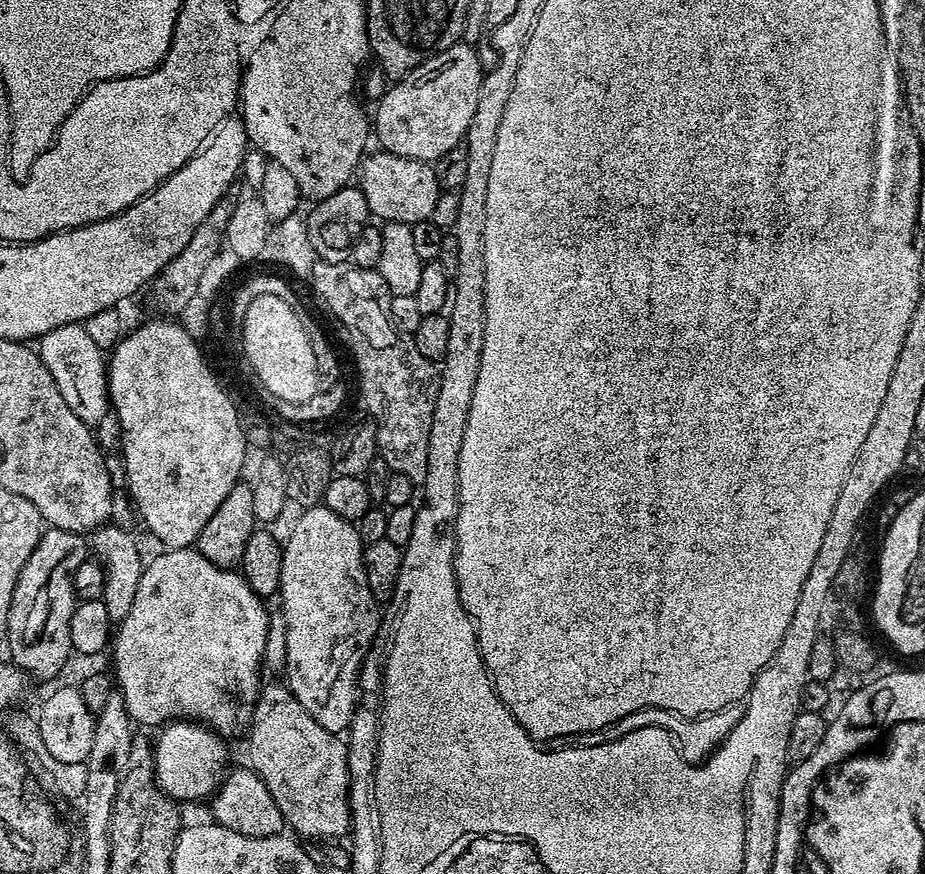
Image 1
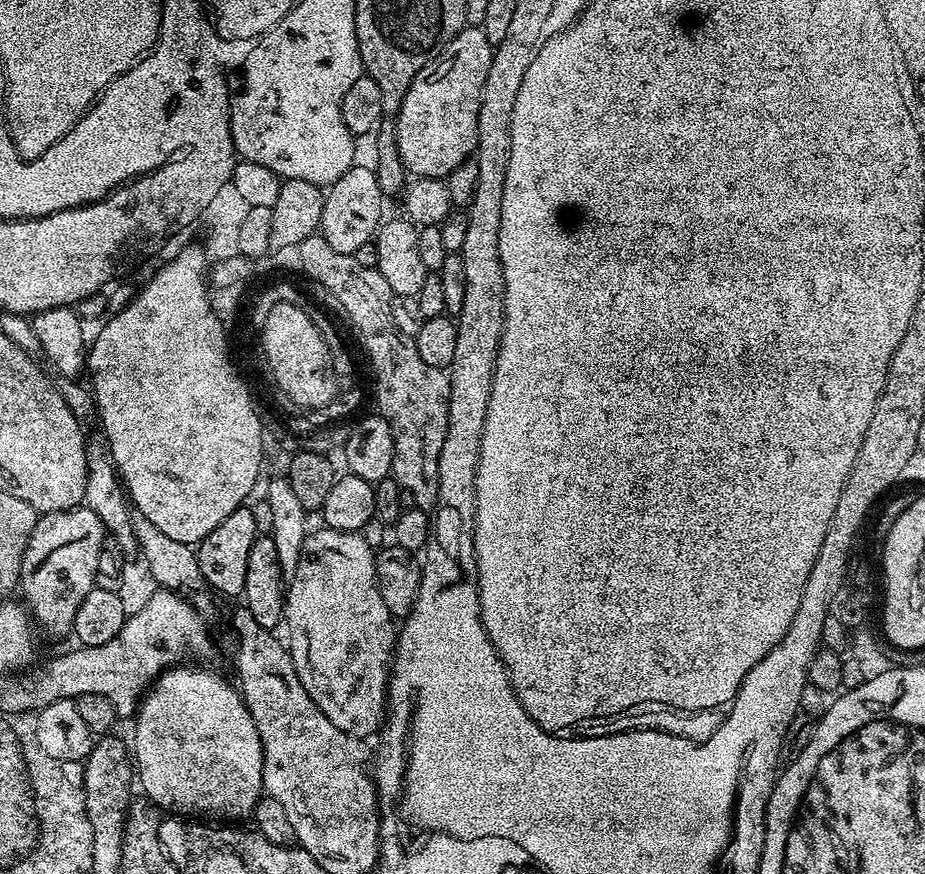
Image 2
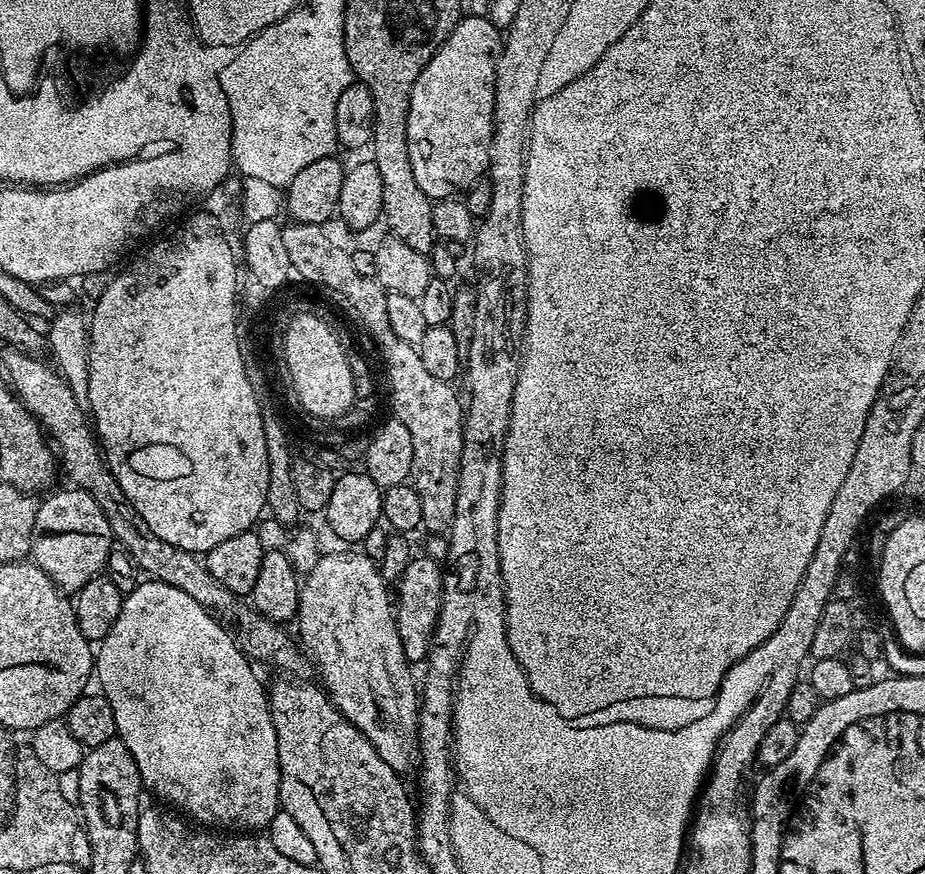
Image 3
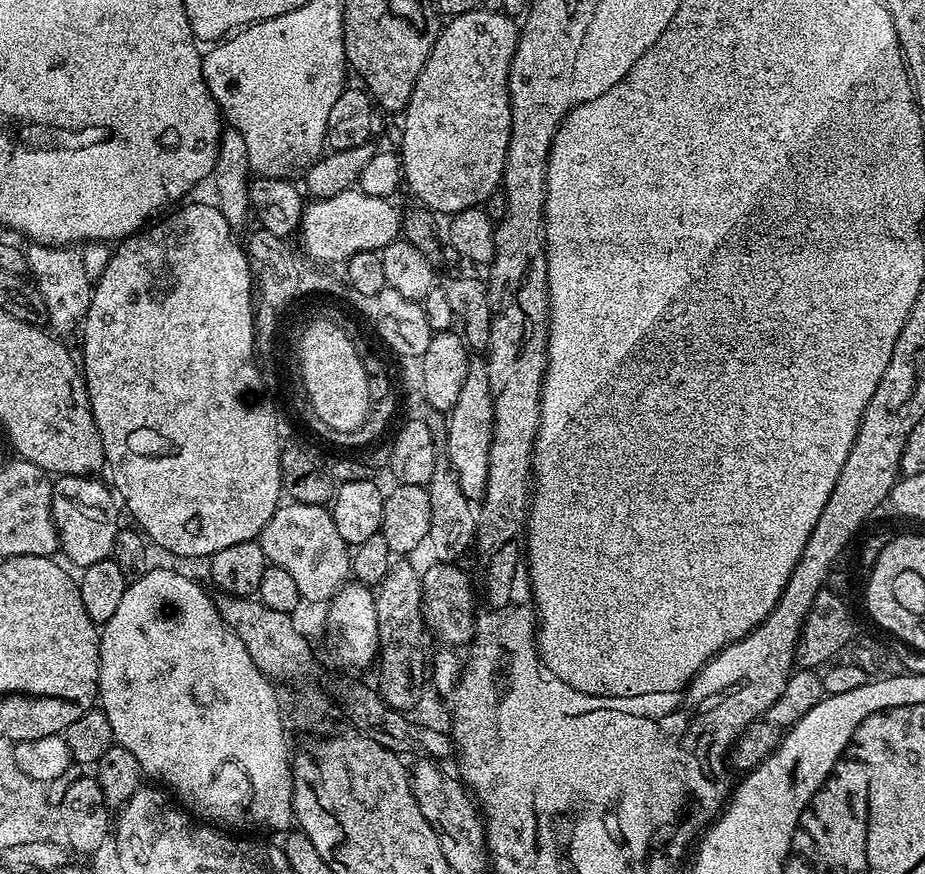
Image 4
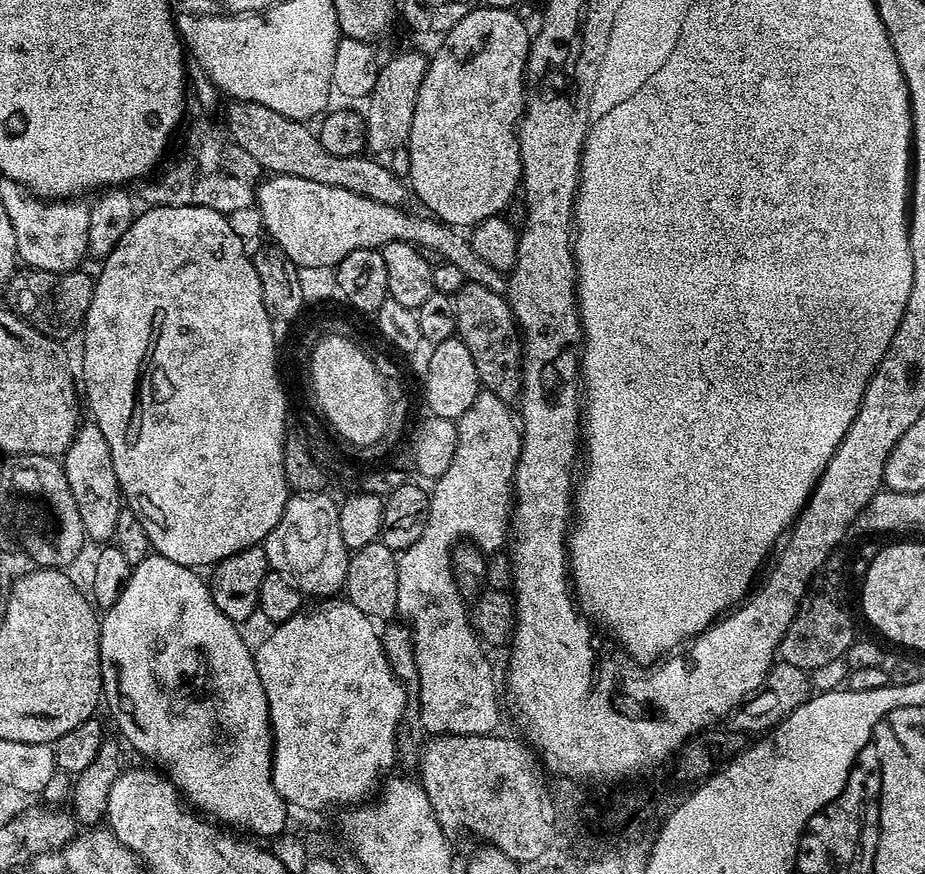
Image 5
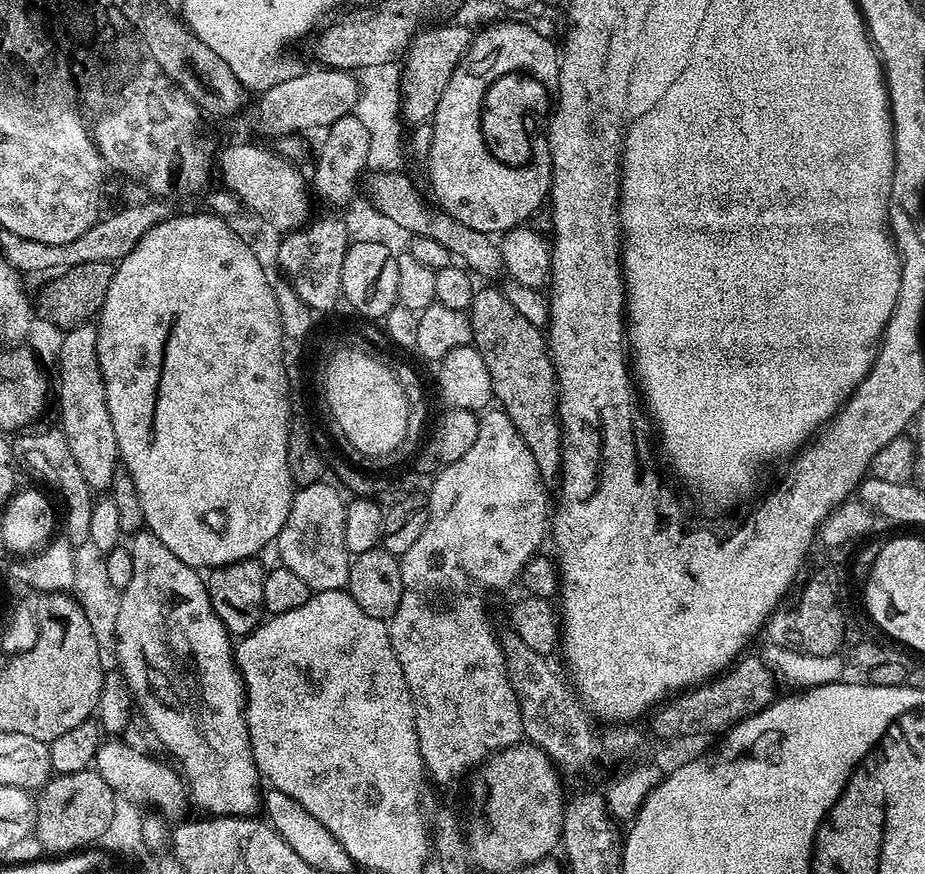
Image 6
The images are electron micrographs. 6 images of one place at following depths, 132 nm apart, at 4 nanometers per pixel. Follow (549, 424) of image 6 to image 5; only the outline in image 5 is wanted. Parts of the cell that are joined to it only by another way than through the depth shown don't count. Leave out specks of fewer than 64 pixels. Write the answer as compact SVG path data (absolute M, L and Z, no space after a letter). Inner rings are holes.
M465 282L456 291L456 336L470 350L481 385L505 402L519 397L522 387L522 337L507 299L486 286Z

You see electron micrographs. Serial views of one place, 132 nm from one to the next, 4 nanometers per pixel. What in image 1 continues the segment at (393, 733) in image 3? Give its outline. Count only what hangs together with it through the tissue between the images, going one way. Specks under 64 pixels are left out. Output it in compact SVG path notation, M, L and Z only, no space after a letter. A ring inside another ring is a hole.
M323 506L305 508L299 514L301 516L297 518L296 525L293 526L288 540L286 536L286 539L283 541L282 582L280 583L278 593L278 601L280 600L278 604L286 620L286 642L282 646L282 652L284 652L285 658L288 659L286 683L294 694L294 698L298 698L298 702L302 702L302 706L306 706L306 710L310 710L310 718L314 718L314 722L318 722L326 730L337 734L344 734L347 733L356 713L358 677L361 675L361 664L376 642L376 636L380 628L382 608L374 598L374 594L370 594L370 586L366 582L366 574L364 573L364 545L360 542L360 535L356 529L356 524L351 520L338 518L338 514L334 514L329 508Z

